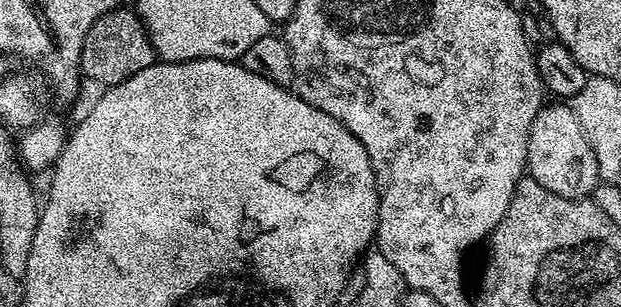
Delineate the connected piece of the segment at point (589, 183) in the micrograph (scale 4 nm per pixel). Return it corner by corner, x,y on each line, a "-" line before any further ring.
562,102
554,103
558,104
543,105
530,127
528,174
532,180
558,197
566,197
569,200
585,199
600,182
596,154
587,136
583,134
573,109

